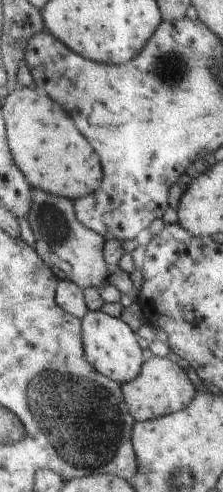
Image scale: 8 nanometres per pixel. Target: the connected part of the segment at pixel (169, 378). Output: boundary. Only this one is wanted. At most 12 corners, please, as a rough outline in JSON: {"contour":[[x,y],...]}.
{"contour":[[158,355],[123,384],[141,422],[188,409],[200,392],[186,369]]}

